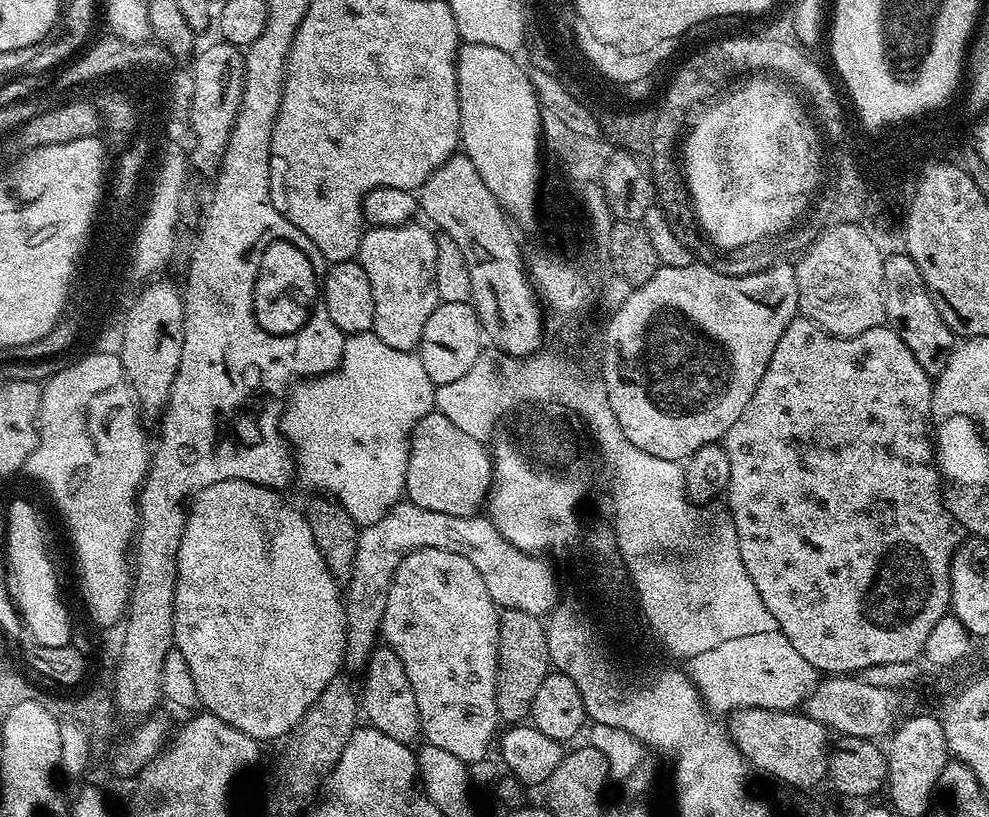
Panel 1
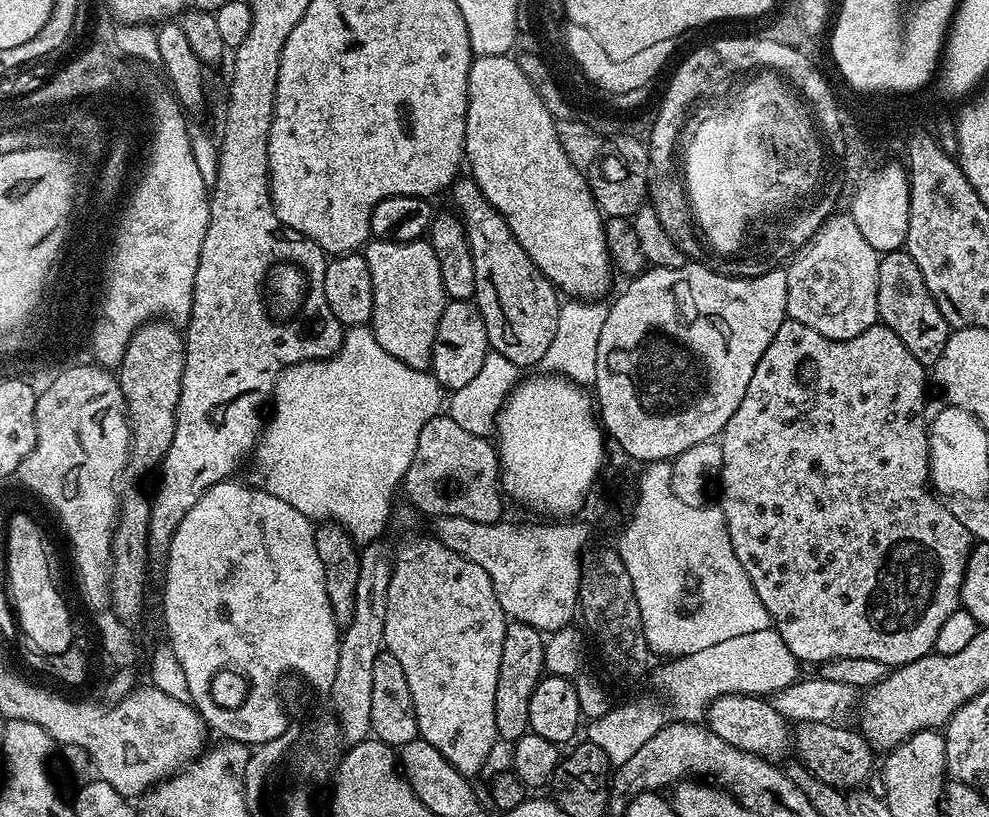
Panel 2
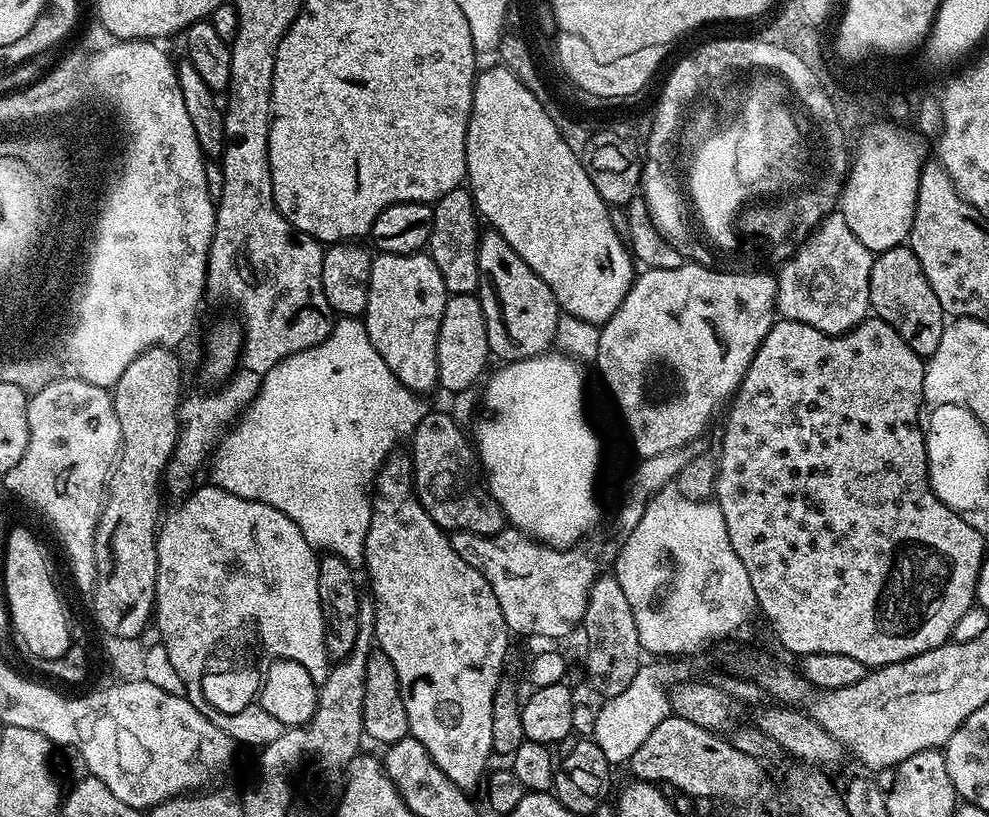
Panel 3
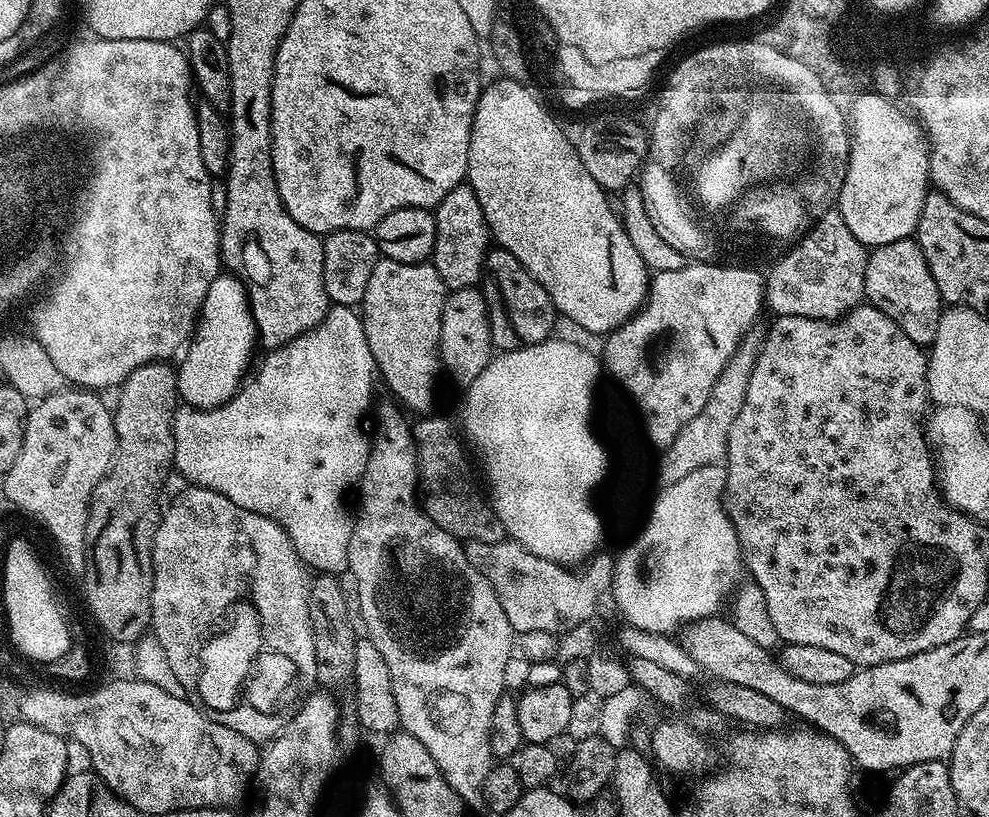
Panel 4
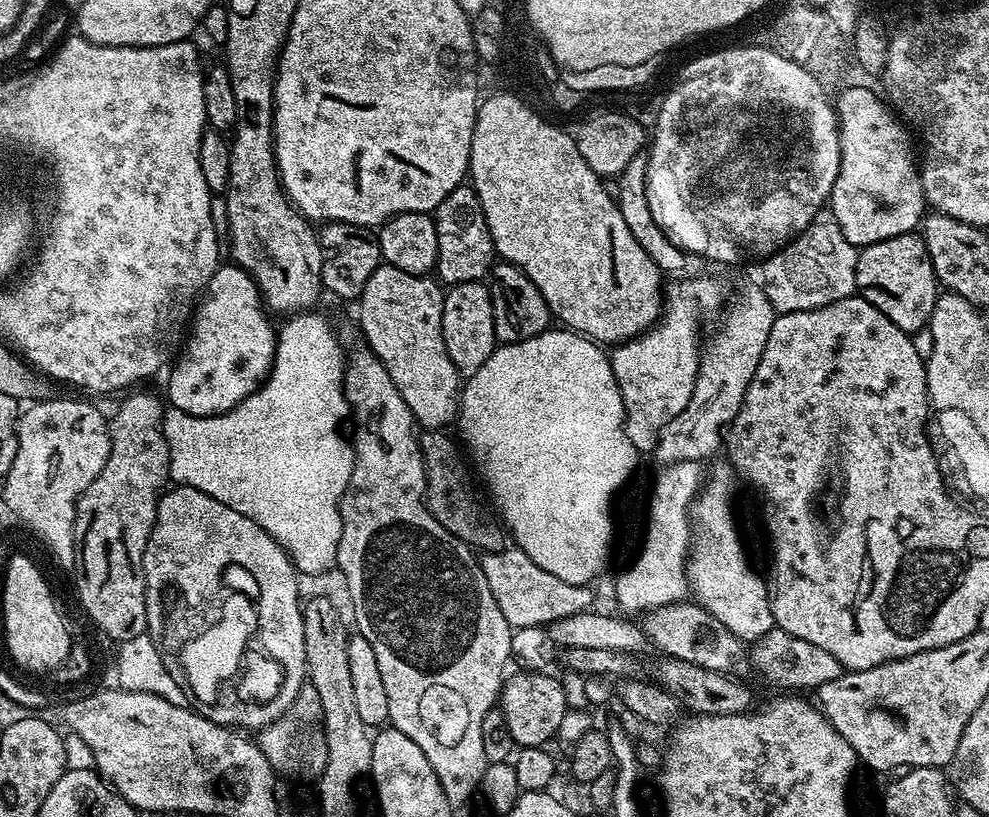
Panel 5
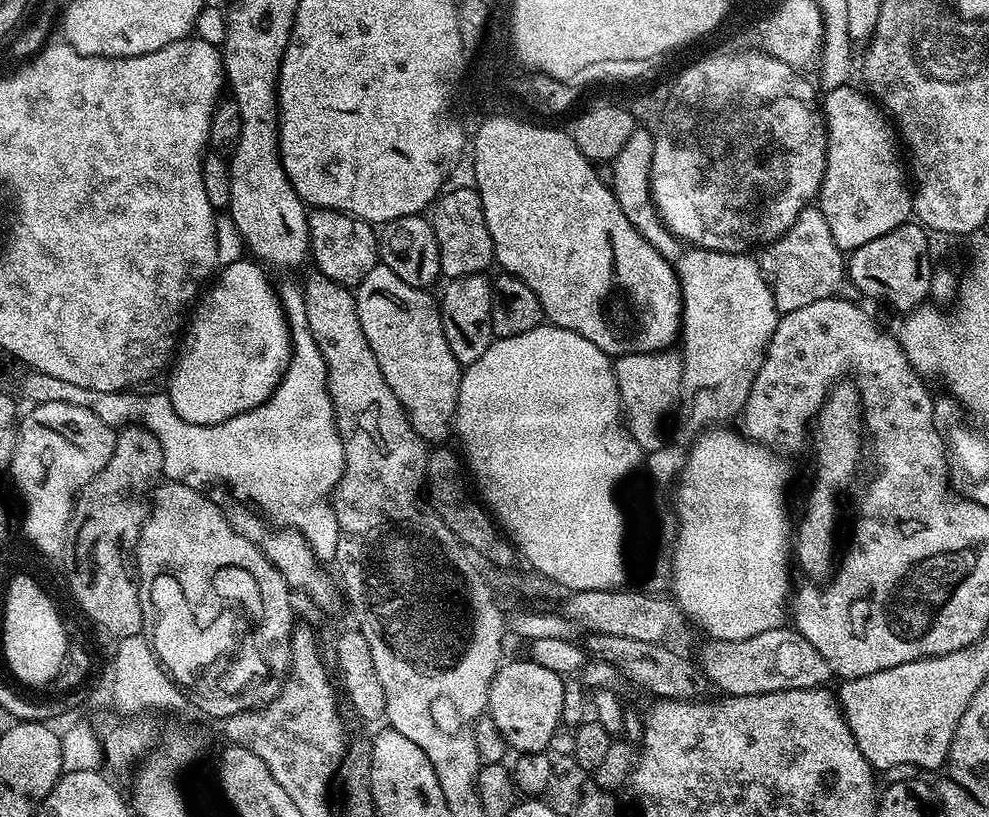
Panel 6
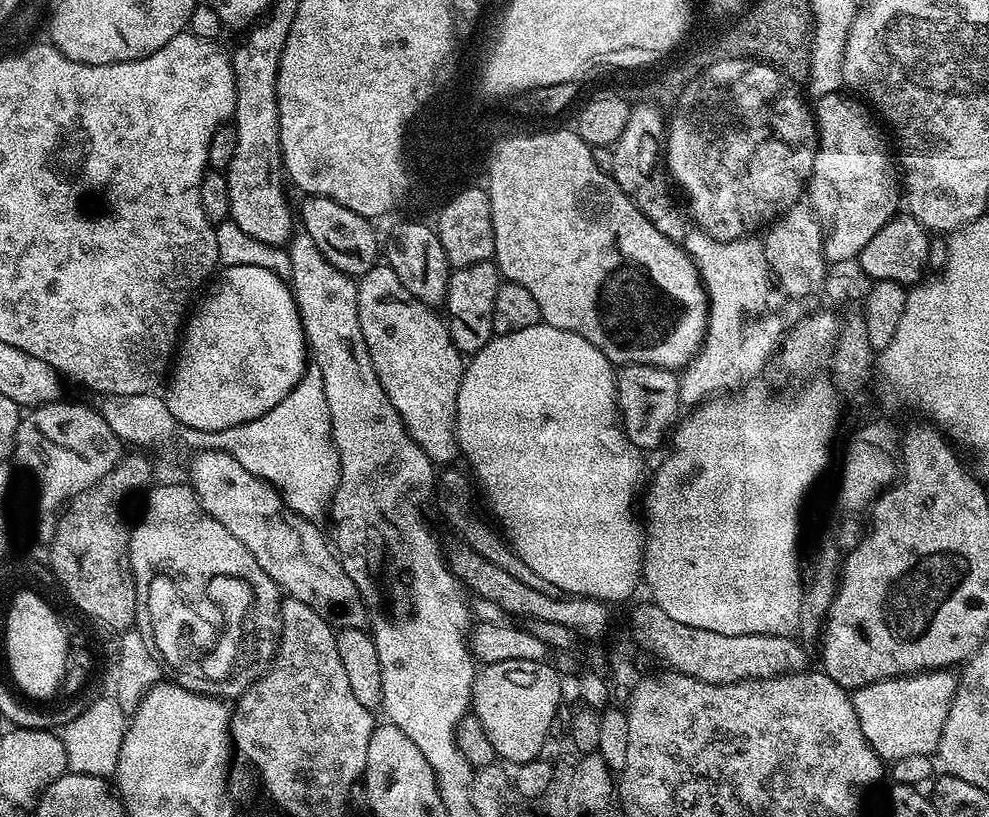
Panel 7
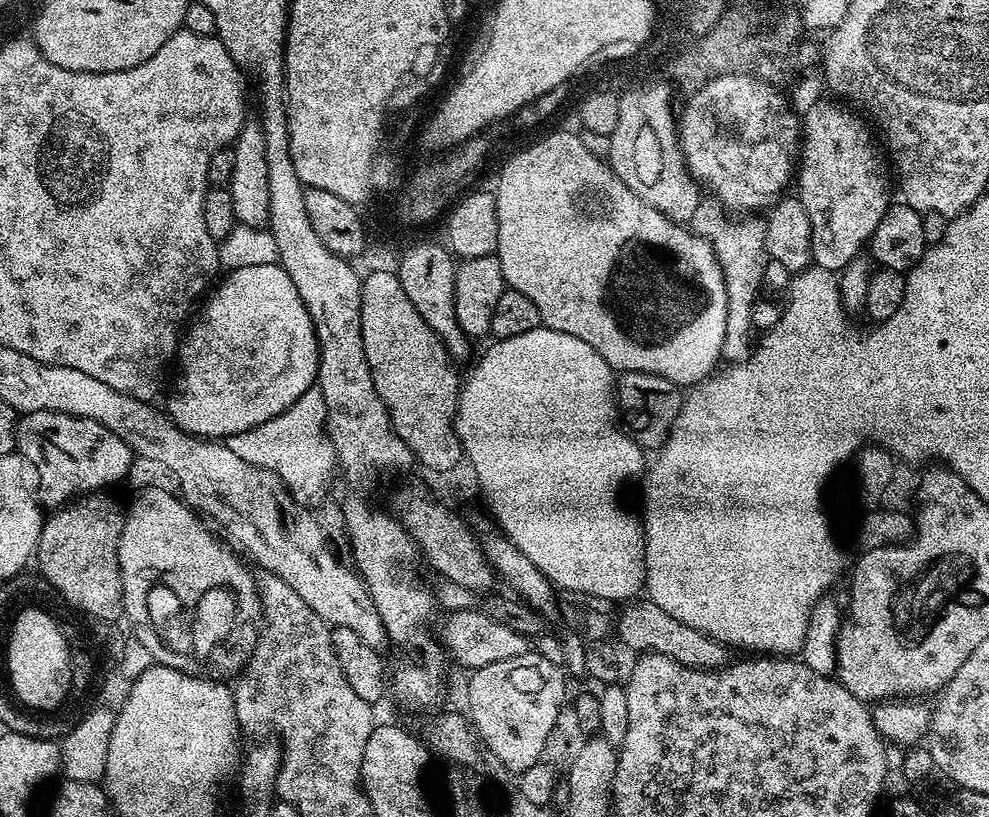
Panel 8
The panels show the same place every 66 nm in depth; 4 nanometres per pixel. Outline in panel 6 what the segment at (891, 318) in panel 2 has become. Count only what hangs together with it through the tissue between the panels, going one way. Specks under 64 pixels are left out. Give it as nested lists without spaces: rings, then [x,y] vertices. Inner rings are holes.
[[[909,220],[889,234],[853,249],[846,262],[846,274],[850,284],[852,280],[853,286],[862,295],[885,300],[890,307],[897,308],[900,314],[907,314],[929,299],[932,291],[930,278],[934,267],[930,253],[931,243],[927,229],[922,224]]]

